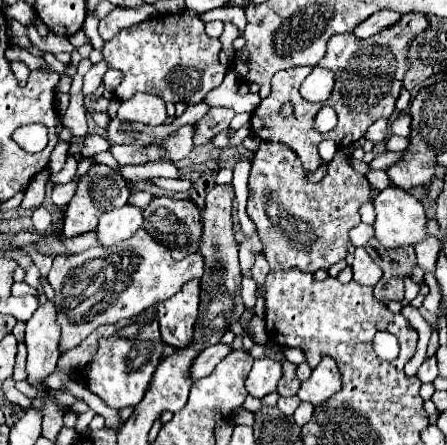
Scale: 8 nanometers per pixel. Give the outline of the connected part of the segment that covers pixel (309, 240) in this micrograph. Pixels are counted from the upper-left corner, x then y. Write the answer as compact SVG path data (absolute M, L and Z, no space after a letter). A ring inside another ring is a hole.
M261 140L251 162L247 214L259 230L263 254L271 270L299 268L313 274L319 268L327 270L335 262L345 260L349 248L347 232L361 222L359 206L369 198L367 178L353 170L343 150L335 152L327 164L327 174L317 184L305 178L301 160L283 142Z

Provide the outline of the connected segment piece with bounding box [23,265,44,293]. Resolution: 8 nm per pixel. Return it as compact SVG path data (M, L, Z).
M32 265L26 269L26 274L23 282L35 288L39 293L44 293L43 288L39 283L39 276L39 269L35 265Z

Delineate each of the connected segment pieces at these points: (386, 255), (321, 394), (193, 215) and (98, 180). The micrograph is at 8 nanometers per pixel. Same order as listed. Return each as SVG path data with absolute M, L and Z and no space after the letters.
M371 238L365 250L373 258L373 262L383 270L383 278L375 284L375 298L381 304L389 300L401 302L405 294L405 278L413 274L413 266L415 266L413 246L387 250L375 238Z
M325 358L313 370L311 378L301 382L297 396L303 402L309 402L313 406L321 406L339 390L341 390L341 372L339 372L333 358Z
M159 196L149 202L149 206L143 210L143 228L155 236L159 244L165 244L165 248L171 250L175 260L185 258L187 254L193 254L199 250L201 240L201 210L191 200L177 200L171 196Z
M93 164L87 174L81 176L81 180L77 182L77 192L73 196L73 200L69 202L67 210L65 210L65 220L63 220L63 234L67 238L95 230L97 228L97 220L103 212L109 212L117 206L125 206L129 198L129 190L125 186L125 180L121 174L117 174L115 170L111 170L105 164Z

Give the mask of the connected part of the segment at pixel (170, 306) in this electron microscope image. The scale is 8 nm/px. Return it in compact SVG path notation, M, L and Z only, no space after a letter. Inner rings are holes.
M199 280L183 284L165 304L157 306L157 318L163 342L173 348L185 348L193 340L193 326L199 308Z

